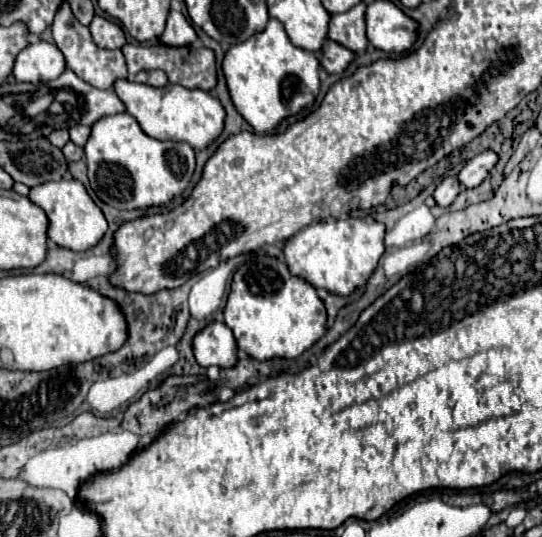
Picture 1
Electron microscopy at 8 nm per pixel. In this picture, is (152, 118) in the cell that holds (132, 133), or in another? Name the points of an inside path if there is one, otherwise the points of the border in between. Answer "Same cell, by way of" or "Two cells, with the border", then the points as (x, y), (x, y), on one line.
Two cells, with the border (126, 112), (137, 119), (141, 129), (149, 137), (154, 137), (159, 139), (159, 141), (187, 143), (187, 145), (190, 145), (195, 150)

